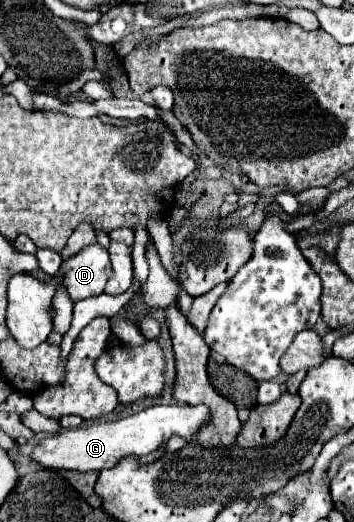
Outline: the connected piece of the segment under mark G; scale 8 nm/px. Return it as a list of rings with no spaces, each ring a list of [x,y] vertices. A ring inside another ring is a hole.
[[[155,405],[141,413],[129,415],[113,423],[97,423],[79,429],[63,429],[61,433],[41,439],[33,449],[33,461],[47,469],[75,469],[75,471],[103,471],[115,467],[125,455],[149,455],[163,447],[173,435],[191,441],[201,427],[211,419],[207,405]]]

